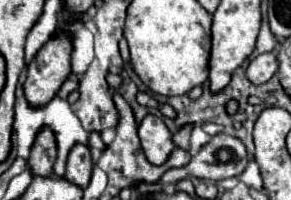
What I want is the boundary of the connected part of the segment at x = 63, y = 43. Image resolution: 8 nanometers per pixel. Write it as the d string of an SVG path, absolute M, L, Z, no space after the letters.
M61 31L53 35L35 55L35 59L27 65L27 81L25 81L25 97L35 107L49 103L63 81L71 75L71 51L73 37L69 31Z

